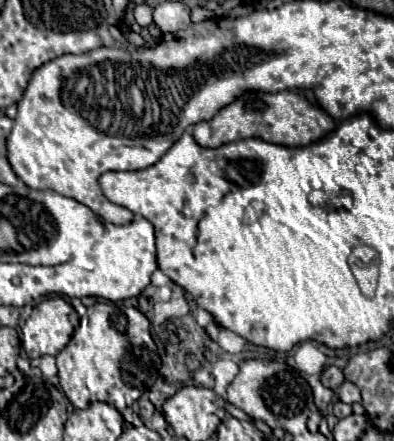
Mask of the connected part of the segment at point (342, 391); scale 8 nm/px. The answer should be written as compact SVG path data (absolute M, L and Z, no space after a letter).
M347 380L337 388L337 396L339 396L339 400L345 402L345 404L361 402L361 392L359 392L359 388L357 388L355 384L347 382Z

